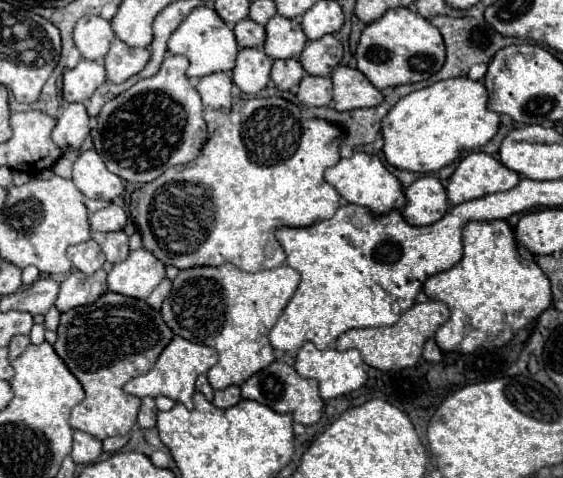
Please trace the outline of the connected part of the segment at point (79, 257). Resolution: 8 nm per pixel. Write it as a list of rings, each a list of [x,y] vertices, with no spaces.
[[[94,240],[70,246],[68,258],[70,258],[72,266],[84,274],[94,274],[106,262],[106,258],[102,256],[102,248],[98,248],[98,244]]]

